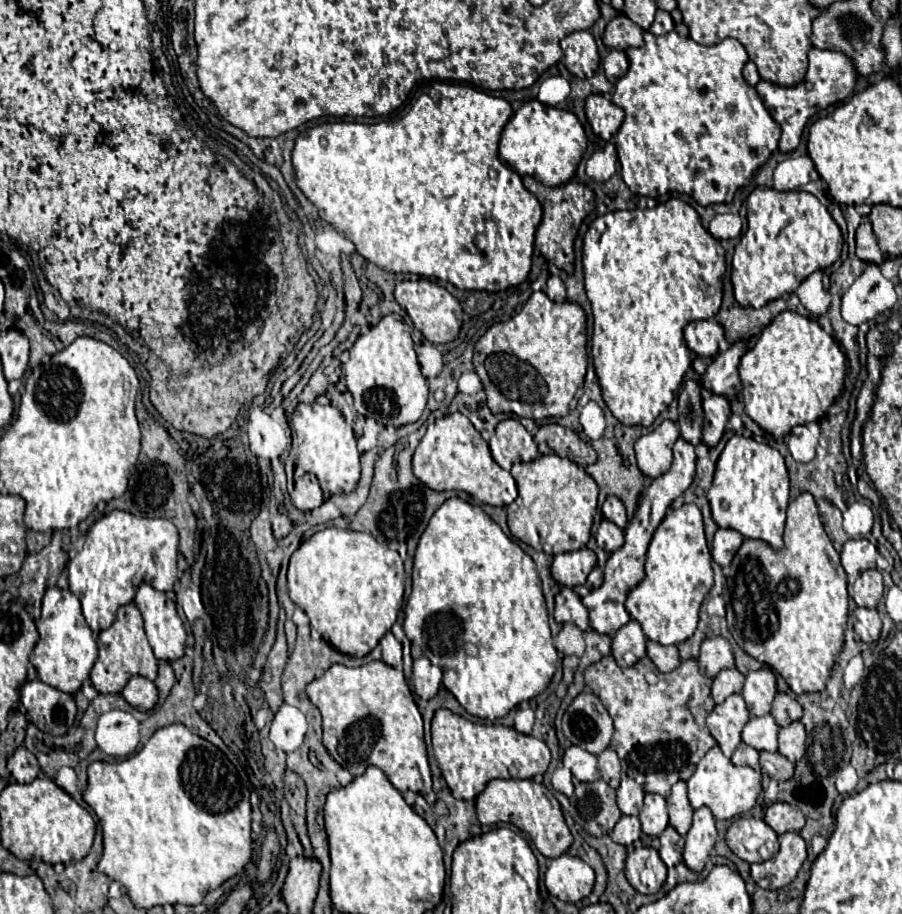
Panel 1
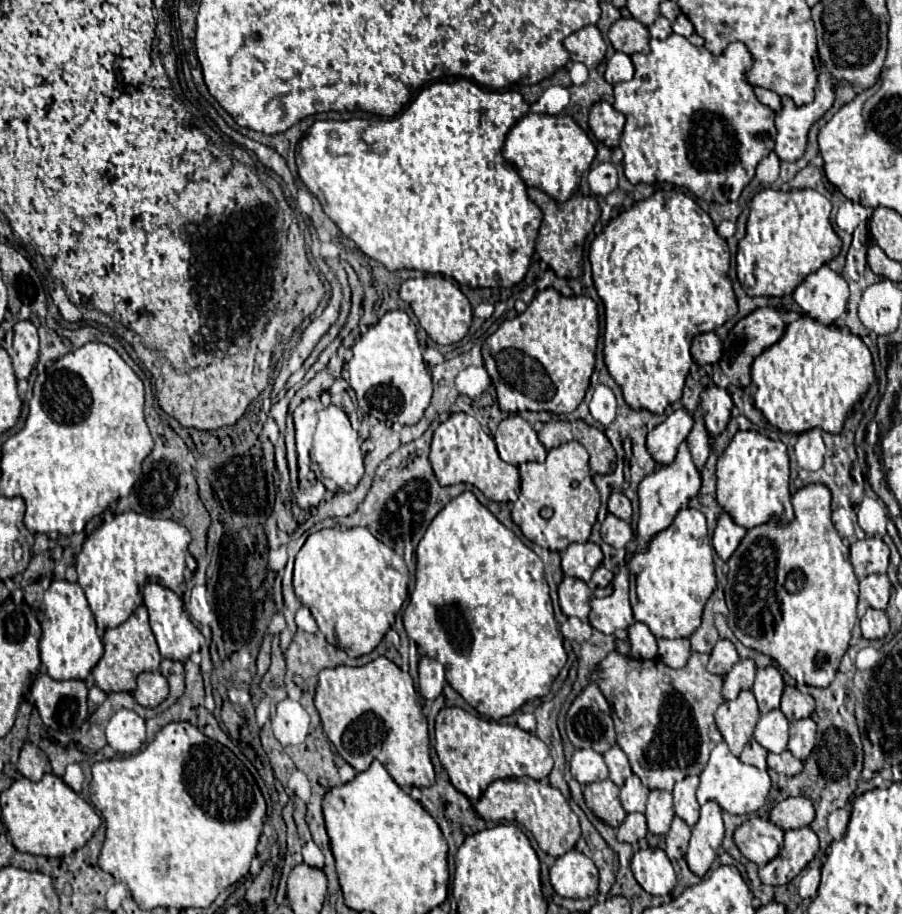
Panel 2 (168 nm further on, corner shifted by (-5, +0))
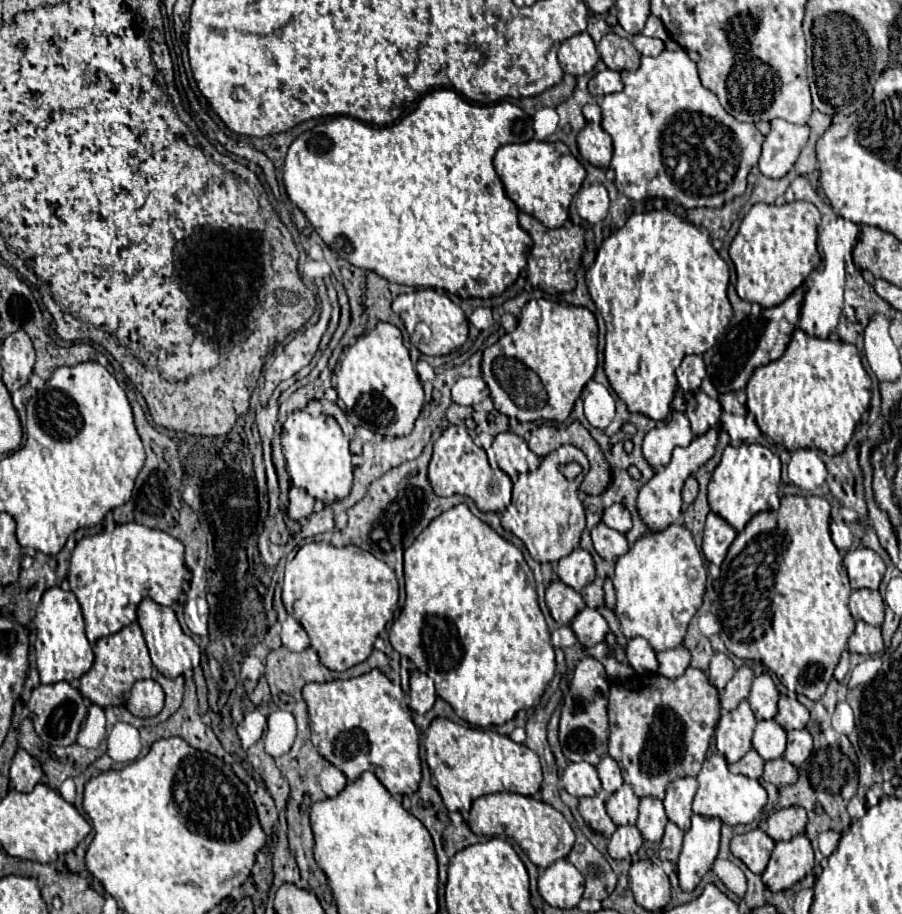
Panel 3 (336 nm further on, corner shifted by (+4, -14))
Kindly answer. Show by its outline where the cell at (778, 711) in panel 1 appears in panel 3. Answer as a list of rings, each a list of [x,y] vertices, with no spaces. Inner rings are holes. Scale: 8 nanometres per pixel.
[[[783,695],[779,699],[779,711],[775,715],[775,721],[785,729],[785,731],[793,731],[793,729],[805,729],[807,721],[809,721],[809,711],[805,709],[805,705],[801,705],[797,699]]]

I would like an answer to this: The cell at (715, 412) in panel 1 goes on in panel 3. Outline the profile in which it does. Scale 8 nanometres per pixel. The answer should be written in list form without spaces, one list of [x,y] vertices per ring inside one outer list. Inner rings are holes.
[[[697,391],[691,399],[687,399],[687,411],[685,415],[691,421],[691,429],[695,435],[707,433],[711,427],[719,423],[721,417],[721,405],[717,399],[711,399],[707,393]]]

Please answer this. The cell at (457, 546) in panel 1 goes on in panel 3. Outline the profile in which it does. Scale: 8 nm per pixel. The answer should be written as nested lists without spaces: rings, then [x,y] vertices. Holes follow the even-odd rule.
[[[459,503],[459,505],[451,507],[449,511],[441,513],[439,517],[435,517],[429,523],[429,527],[421,531],[421,535],[411,543],[411,547],[404,550],[403,562],[407,599],[405,599],[405,605],[401,609],[401,615],[395,619],[395,623],[391,625],[391,631],[389,631],[389,641],[391,641],[393,649],[399,651],[401,655],[409,657],[417,665],[419,671],[429,675],[435,683],[437,695],[441,699],[445,699],[463,721],[467,721],[475,727],[503,725],[509,719],[513,719],[519,709],[531,709],[531,707],[539,705],[545,687],[549,685],[549,681],[555,675],[555,651],[551,645],[545,617],[537,605],[535,579],[529,565],[523,559],[521,549],[517,549],[513,543],[509,543],[507,539],[497,535],[487,523],[483,523],[479,517],[475,517],[465,503]]]

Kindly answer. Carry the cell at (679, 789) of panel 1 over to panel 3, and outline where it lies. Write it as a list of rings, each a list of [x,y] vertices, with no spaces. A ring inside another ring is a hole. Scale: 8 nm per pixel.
[[[679,777],[673,779],[667,787],[667,795],[665,795],[665,811],[667,817],[683,831],[687,831],[687,827],[691,827],[691,803],[697,791],[697,779],[695,777]]]

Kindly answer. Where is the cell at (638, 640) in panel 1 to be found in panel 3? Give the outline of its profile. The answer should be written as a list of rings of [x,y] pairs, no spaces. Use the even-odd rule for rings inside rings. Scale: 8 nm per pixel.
[[[635,637],[635,639],[627,641],[627,659],[639,675],[657,673],[657,669],[659,669],[655,651],[643,637]]]

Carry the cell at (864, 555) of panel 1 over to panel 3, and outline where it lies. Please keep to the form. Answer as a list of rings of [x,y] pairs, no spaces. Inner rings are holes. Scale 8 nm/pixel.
[[[851,549],[845,555],[845,567],[853,589],[879,589],[885,563],[873,549]]]

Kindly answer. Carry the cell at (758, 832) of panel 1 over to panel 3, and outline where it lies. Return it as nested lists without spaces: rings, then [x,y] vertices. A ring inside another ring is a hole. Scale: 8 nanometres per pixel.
[[[753,829],[743,835],[735,835],[731,841],[731,853],[739,857],[753,873],[763,873],[775,841],[761,829]]]

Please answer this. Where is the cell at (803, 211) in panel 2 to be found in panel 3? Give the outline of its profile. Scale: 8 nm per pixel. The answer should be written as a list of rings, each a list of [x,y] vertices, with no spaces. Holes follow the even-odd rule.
[[[793,201],[781,207],[755,203],[741,221],[729,255],[737,271],[737,293],[741,299],[759,303],[761,307],[775,307],[783,303],[797,287],[801,287],[807,275],[819,265],[817,253],[817,227],[821,215],[813,203]]]

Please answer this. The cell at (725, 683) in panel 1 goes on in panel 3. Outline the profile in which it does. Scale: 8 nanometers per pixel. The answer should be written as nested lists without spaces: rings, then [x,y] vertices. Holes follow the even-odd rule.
[[[743,665],[737,669],[737,673],[733,675],[733,679],[727,683],[727,687],[721,693],[721,707],[725,711],[733,711],[743,699],[749,697],[751,691],[751,683],[753,683],[753,671]]]

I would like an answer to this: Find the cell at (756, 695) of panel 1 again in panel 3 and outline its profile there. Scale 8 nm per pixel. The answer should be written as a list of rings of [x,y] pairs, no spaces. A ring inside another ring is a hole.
[[[767,673],[753,679],[753,687],[751,687],[751,693],[749,693],[747,701],[749,701],[753,713],[759,721],[775,717],[777,699],[779,699],[779,691],[777,691],[773,679]]]

